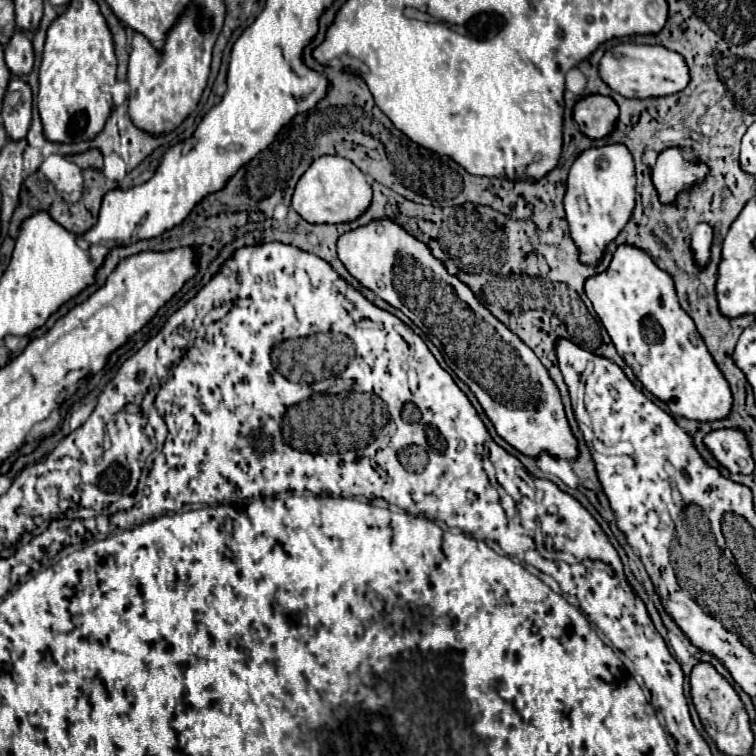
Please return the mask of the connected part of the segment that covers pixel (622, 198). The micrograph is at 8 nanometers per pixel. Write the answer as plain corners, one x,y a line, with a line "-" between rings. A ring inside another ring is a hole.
606,145
584,151
572,165
566,185
566,219
570,237
578,247
580,263
596,267
606,247
618,237
634,211
634,161
624,145

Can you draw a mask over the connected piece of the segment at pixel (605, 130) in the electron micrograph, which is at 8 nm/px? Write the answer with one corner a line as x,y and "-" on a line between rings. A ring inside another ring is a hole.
588,95
574,107
574,121
590,139
602,139
612,133
618,121
618,105
612,97

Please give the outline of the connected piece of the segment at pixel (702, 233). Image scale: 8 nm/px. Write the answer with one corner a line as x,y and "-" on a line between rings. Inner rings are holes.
708,223
696,225
692,233
692,253
696,257
698,265
706,265
710,257
710,245
712,245
712,227

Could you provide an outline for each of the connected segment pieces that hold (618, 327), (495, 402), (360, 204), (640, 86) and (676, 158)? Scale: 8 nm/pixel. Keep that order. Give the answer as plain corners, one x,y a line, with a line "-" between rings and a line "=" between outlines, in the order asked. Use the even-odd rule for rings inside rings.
620,245
608,271
598,273
596,277
590,277
586,281
586,293
620,357
640,379
642,387
656,399
664,401
674,415
694,421
718,421
730,415
734,399
732,391
728,389
728,381
724,381
724,375
720,373
720,369
716,369
716,363
712,361
712,355
708,353
694,321
680,307
672,277
658,269
648,253
632,245
=
372,221
338,239
338,257
348,273
380,299
402,311
438,347
446,365
476,395
496,433
528,457
540,451
572,461
576,439
564,415
558,387
534,351
484,309
474,293
448,275
428,247
394,221
=
320,157
316,159
304,177
300,177
294,197
292,197
292,209
308,223
352,223
358,217
366,213
372,201
372,187
366,179
366,175
348,159
344,157
=
620,43
614,49
606,51
600,61
600,77
610,89
618,91
624,97
634,99
674,95
690,83
690,71
680,53
670,51
662,45
634,45
634,43
=
666,149
658,155
656,165
652,167
652,181
664,203
672,201
678,191
690,187
706,175
706,167
694,161
688,161
682,149

